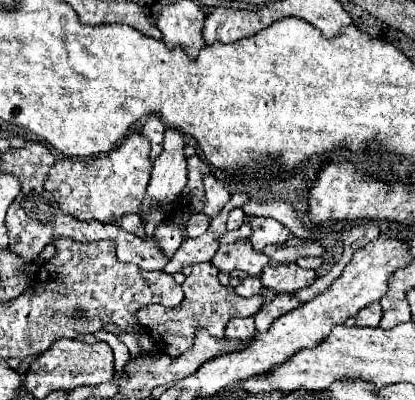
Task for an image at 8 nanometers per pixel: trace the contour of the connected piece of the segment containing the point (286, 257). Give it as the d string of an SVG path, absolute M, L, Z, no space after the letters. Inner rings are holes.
M290 237L284 243L266 247L264 253L270 257L270 261L274 265L286 265L286 263L292 263L292 261L296 261L300 257L316 257L316 255L322 255L324 253L324 247L318 241L306 241L306 239Z

